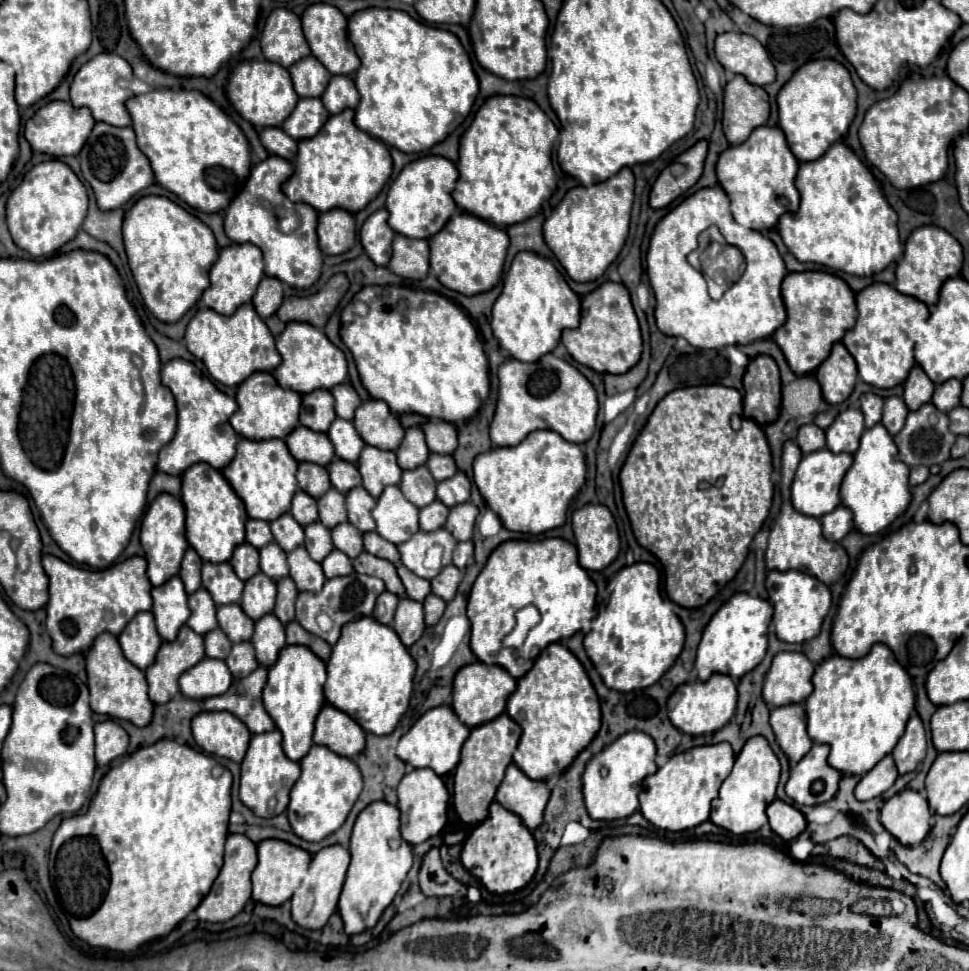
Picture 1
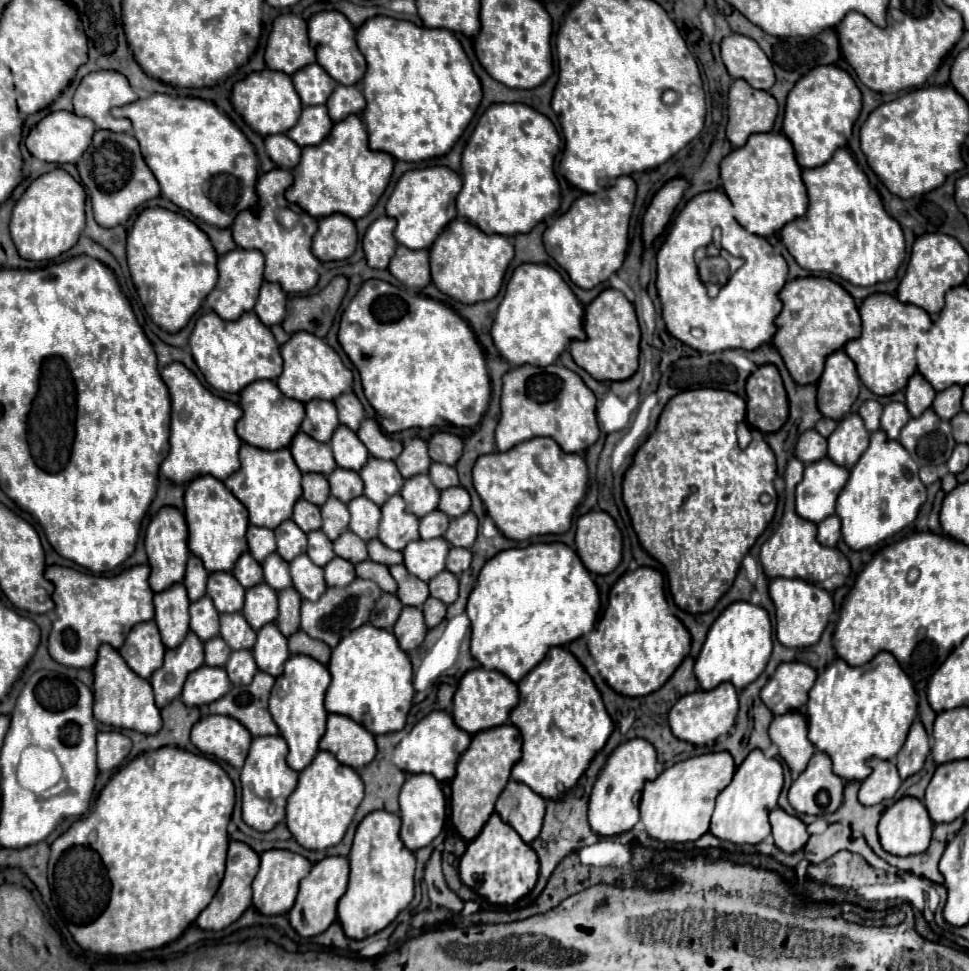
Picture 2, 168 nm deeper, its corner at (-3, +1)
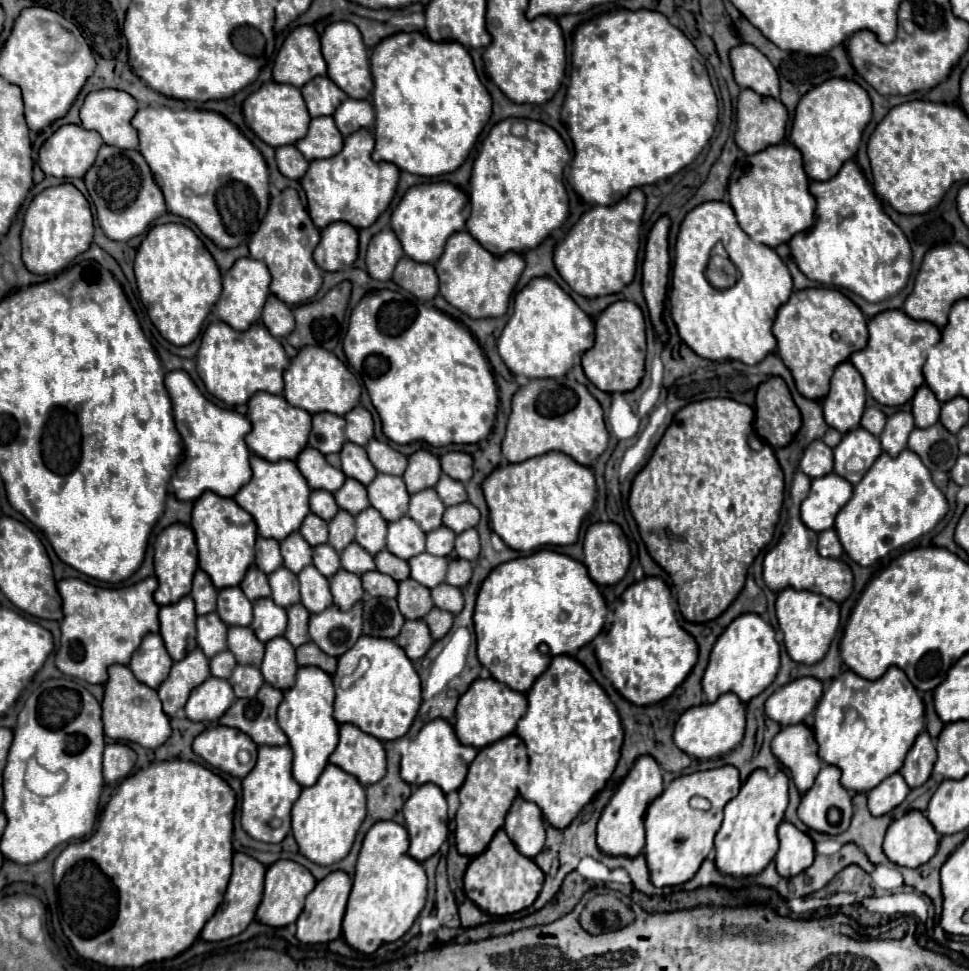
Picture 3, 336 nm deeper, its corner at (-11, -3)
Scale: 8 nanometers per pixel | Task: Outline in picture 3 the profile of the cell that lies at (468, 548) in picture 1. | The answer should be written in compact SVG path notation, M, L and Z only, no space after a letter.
M455 557L455 559L451 559L451 563L449 563L447 583L449 583L449 585L453 585L453 587L463 587L463 585L467 585L467 583L469 583L471 573L473 573L471 563L469 563L469 561L465 561L465 559Z

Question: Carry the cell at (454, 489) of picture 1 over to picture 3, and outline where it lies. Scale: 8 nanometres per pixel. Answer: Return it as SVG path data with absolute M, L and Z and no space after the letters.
M459 503L455 507L447 507L443 515L443 525L449 527L455 535L459 531L467 531L467 527L477 527L479 523L479 509L471 503Z

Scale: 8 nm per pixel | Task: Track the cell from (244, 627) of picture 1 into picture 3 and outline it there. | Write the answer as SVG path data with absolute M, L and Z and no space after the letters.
M228 627L227 645L229 651L235 655L237 663L259 667L259 663L263 661L265 645L255 637L251 627Z

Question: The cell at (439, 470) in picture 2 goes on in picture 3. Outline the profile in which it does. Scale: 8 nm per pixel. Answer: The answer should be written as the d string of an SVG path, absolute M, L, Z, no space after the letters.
M441 475L439 483L435 485L435 491L437 495L441 497L441 501L451 507L451 505L459 505L463 501L467 501L467 491L465 491L465 485L451 479L449 475Z

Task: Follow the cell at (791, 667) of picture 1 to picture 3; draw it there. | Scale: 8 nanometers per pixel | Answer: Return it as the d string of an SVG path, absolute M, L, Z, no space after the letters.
M803 677L787 683L765 701L767 717L775 719L781 727L787 727L791 723L803 723L803 719L813 713L815 703L822 694L821 681L813 677Z

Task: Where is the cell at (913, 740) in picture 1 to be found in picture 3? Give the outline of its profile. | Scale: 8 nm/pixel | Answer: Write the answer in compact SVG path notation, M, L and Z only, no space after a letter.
M923 731L923 733L917 737L915 745L911 747L911 751L907 753L905 765L901 767L899 773L903 775L903 779L907 781L907 785L909 785L911 789L921 787L921 785L929 779L929 775L931 775L933 765L935 765L935 759L937 759L935 745L933 745L929 733Z

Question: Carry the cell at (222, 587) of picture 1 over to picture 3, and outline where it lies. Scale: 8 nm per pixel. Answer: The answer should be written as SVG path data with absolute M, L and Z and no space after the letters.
M239 587L221 589L217 599L217 615L223 619L223 623L227 623L227 627L249 627L253 619L251 601Z

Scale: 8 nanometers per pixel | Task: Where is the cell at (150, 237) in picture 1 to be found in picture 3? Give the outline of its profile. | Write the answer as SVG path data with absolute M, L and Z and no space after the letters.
M181 223L157 225L147 233L137 249L135 277L149 319L161 337L177 347L189 345L201 333L205 317L221 295L221 275L213 257L199 237Z

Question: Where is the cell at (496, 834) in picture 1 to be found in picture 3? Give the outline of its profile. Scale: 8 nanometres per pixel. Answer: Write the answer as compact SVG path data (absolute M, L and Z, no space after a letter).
M501 829L491 839L489 847L473 857L465 873L465 895L483 911L491 915L511 915L527 909L537 899L543 885L543 871L535 865L535 861L523 857L507 833Z

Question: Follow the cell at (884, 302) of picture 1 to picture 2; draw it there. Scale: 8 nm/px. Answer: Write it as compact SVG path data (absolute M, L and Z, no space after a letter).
M889 293L869 295L859 307L859 315L863 321L861 337L849 341L845 345L845 353L857 365L859 379L867 389L871 389L875 395L891 395L903 389L913 373L919 373L917 347L923 339L923 333L933 327L937 315L934 317L920 307L901 303L895 295Z

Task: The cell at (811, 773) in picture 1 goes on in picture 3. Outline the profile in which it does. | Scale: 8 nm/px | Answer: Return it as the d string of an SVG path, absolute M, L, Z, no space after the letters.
M823 765L815 785L801 797L799 819L819 833L839 835L847 831L853 815L851 795L839 783L841 771L833 765Z

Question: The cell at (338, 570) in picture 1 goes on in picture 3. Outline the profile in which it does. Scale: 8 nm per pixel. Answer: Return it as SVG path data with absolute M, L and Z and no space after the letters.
M339 569L331 577L331 593L333 593L333 603L337 607L343 607L343 611L347 611L347 607L353 607L357 601L365 597L365 591L361 587L361 577L343 569Z

